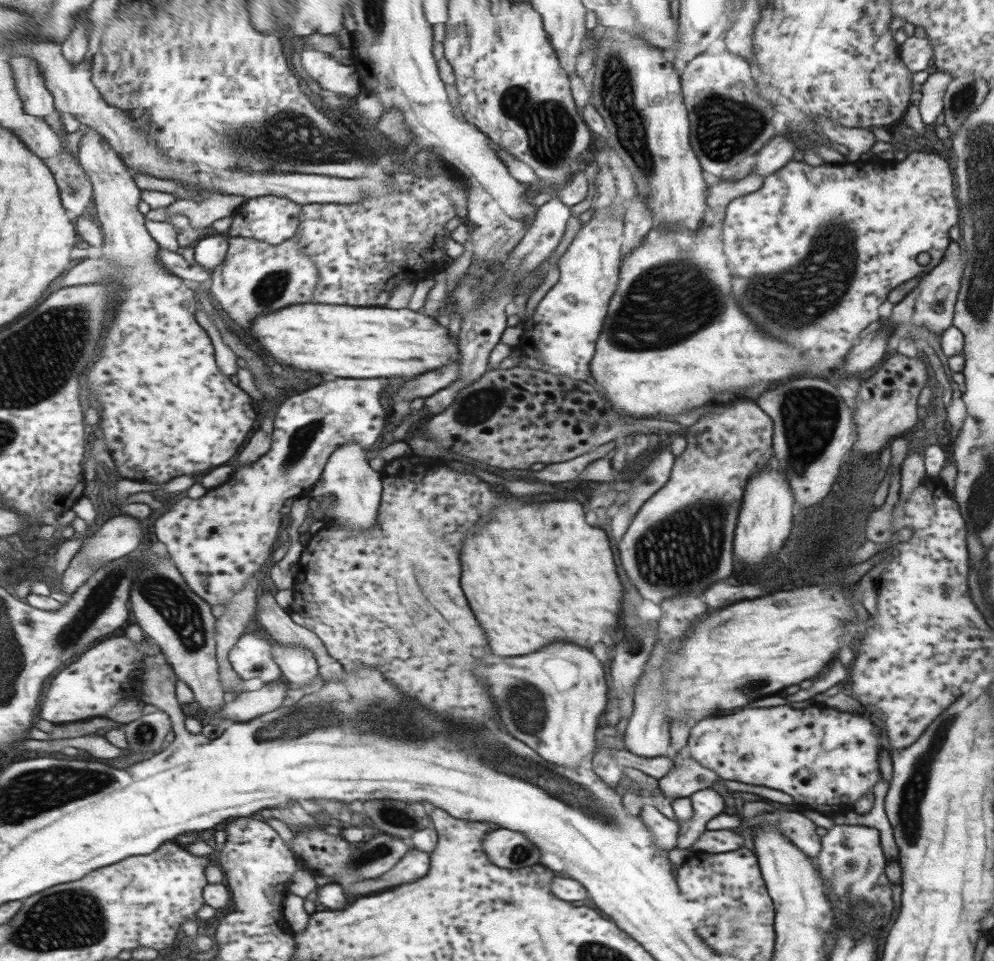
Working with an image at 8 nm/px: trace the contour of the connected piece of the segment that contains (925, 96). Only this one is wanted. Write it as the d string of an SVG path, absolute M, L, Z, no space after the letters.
M937 70L920 85L922 98L917 107L925 125L935 123L936 118L942 114L945 105L942 99L953 79L947 72Z

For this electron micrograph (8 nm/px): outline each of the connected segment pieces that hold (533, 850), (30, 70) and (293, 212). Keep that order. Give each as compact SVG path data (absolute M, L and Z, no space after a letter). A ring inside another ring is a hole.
M502 827L486 835L482 848L496 866L510 870L538 865L541 860L541 850L527 836Z
M10 56L8 60L15 70L16 82L23 95L27 111L34 116L50 116L58 112L56 97L46 86L40 63L29 56Z
M276 195L256 197L241 206L234 214L235 222L229 231L230 237L243 236L275 245L284 244L298 234L303 208L304 205L298 204L298 201L290 197Z

